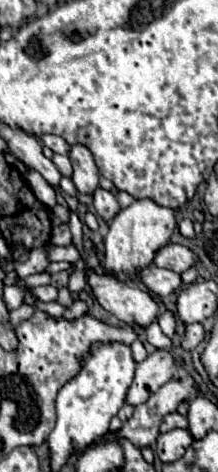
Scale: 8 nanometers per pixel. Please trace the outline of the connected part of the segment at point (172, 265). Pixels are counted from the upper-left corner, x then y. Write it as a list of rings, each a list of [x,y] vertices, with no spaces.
[[[167,244],[155,256],[155,264],[159,268],[169,268],[173,272],[185,272],[195,266],[195,252],[181,244]]]

